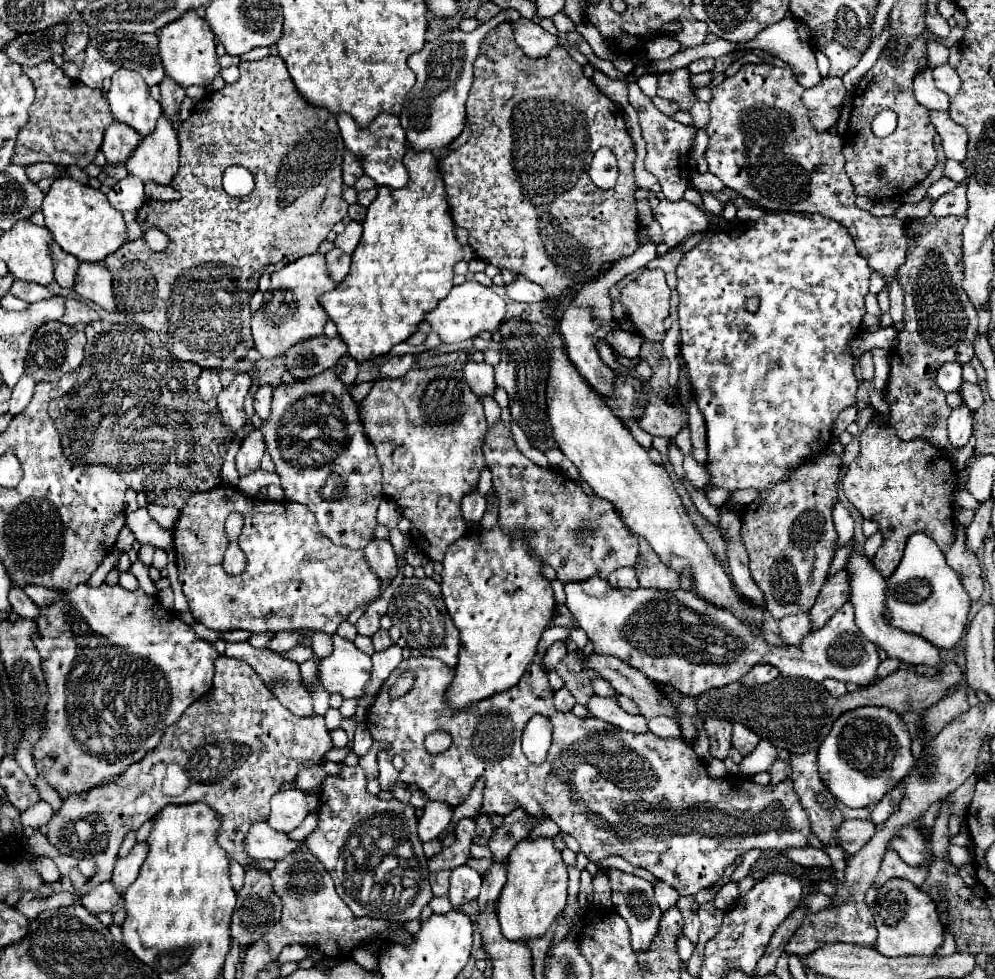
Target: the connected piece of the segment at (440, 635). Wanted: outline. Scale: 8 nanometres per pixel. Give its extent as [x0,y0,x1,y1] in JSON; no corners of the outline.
[388,577,460,669]

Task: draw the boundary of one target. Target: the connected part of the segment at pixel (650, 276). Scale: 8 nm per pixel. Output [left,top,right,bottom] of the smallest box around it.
[620,269,670,341]

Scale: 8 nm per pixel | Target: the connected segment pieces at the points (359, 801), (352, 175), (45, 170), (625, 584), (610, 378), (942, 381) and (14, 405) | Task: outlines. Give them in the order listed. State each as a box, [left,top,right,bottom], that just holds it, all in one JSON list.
[[306,765,434,921],[344,151,364,187],[26,163,66,183],[608,567,638,589],[558,243,656,399],[936,363,962,393],[10,375,36,415]]

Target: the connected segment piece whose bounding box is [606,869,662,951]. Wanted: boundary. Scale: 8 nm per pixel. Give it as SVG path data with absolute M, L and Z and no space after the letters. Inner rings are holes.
M610 869L608 879L612 883L612 903L614 903L614 911L618 915L622 915L622 919L628 923L630 931L632 931L632 947L634 951L646 951L652 943L652 939L656 937L656 929L662 917L662 911L654 899L654 889L652 883L636 877L636 875L628 875L624 871L618 869Z

